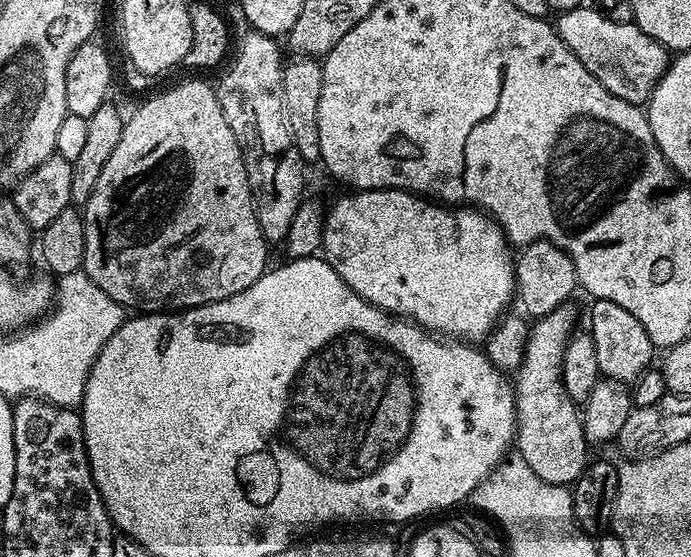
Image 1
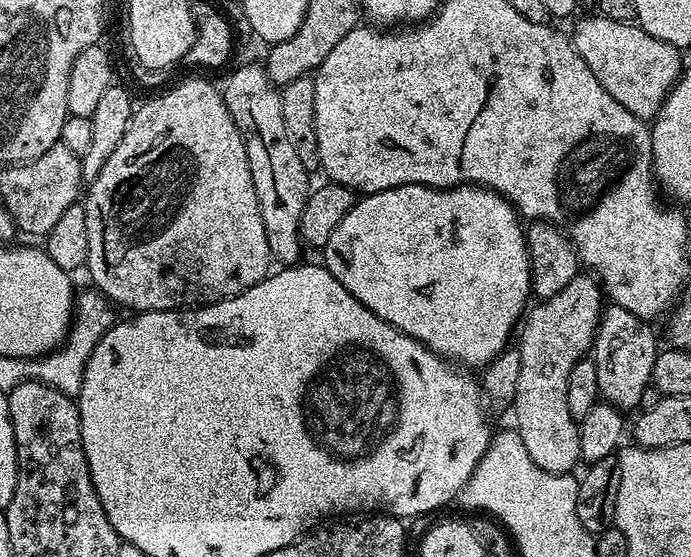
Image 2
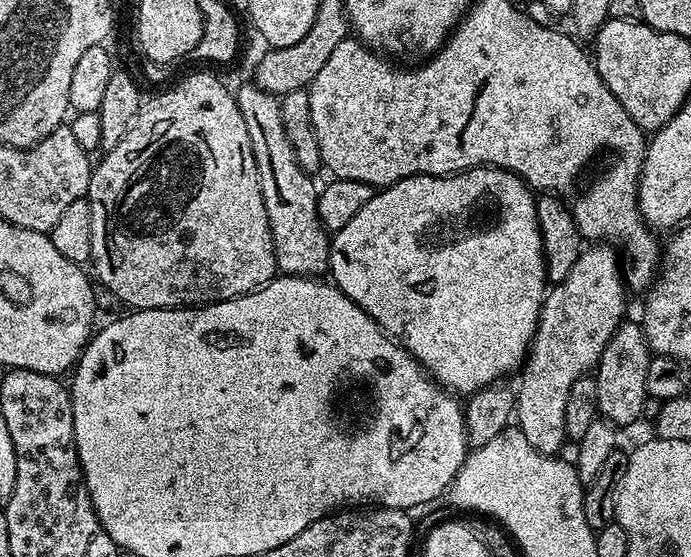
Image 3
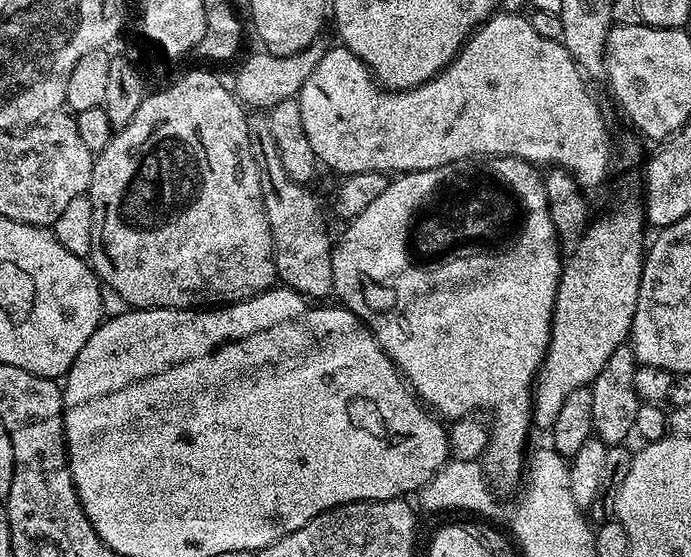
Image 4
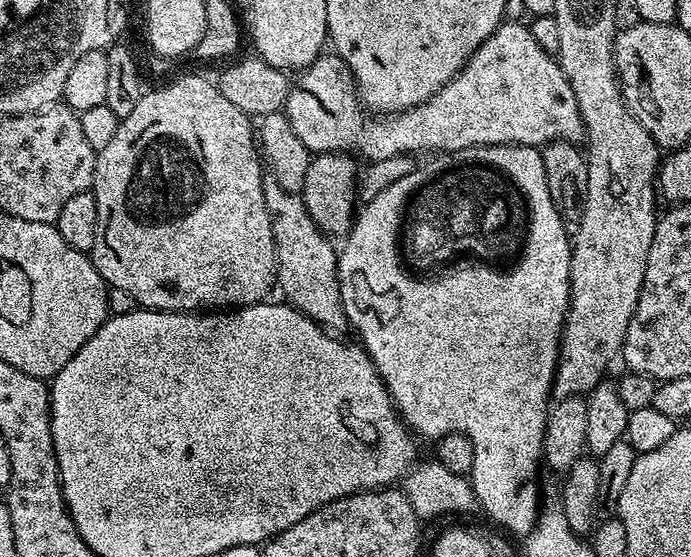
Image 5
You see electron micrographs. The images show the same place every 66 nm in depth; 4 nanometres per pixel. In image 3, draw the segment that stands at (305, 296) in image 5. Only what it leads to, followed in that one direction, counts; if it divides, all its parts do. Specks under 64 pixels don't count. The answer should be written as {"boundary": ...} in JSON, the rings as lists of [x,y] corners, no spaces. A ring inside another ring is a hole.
{"boundary":[[[248,82],[240,89],[237,87],[234,95],[238,110],[242,110],[246,130],[250,130],[250,146],[254,150],[254,162],[260,175],[262,202],[266,206],[266,218],[270,222],[276,267],[285,276],[323,277],[329,271],[330,236],[318,218],[318,184],[298,166],[294,158],[294,150],[282,126],[280,101],[254,82]]]}

